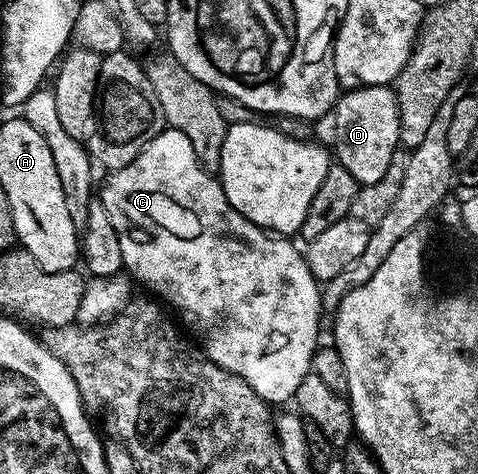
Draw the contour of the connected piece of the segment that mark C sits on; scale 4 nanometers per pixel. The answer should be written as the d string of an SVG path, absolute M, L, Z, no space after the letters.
M163 127L161 134L152 138L152 142L148 142L142 147L141 154L131 164L111 171L107 176L110 177L107 178L106 185L103 188L101 185L100 188L100 199L104 210L108 210L108 218L112 218L112 226L116 226L116 238L120 238L123 269L137 283L139 280L150 291L147 293L153 294L159 301L169 305L171 309L174 307L182 311L183 321L181 320L181 323L187 329L190 327L195 332L193 335L196 337L197 343L206 353L206 357L212 362L216 362L216 366L244 378L244 382L248 382L248 386L252 386L252 390L256 390L258 397L271 406L282 404L285 400L293 401L300 382L304 382L304 378L311 371L313 354L320 345L318 315L323 315L324 312L320 284L310 273L310 267L306 265L305 255L299 249L297 252L290 245L289 239L277 234L271 235L265 228L248 222L248 218L244 218L244 214L240 214L233 208L224 194L221 183L200 166L200 162L196 158L196 150L192 150L192 142L188 142L188 138L184 138L184 134L180 134L180 130L175 128Z

